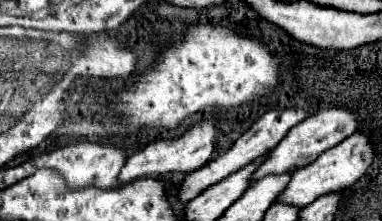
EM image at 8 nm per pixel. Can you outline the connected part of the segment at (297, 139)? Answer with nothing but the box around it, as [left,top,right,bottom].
[252,109,358,181]

